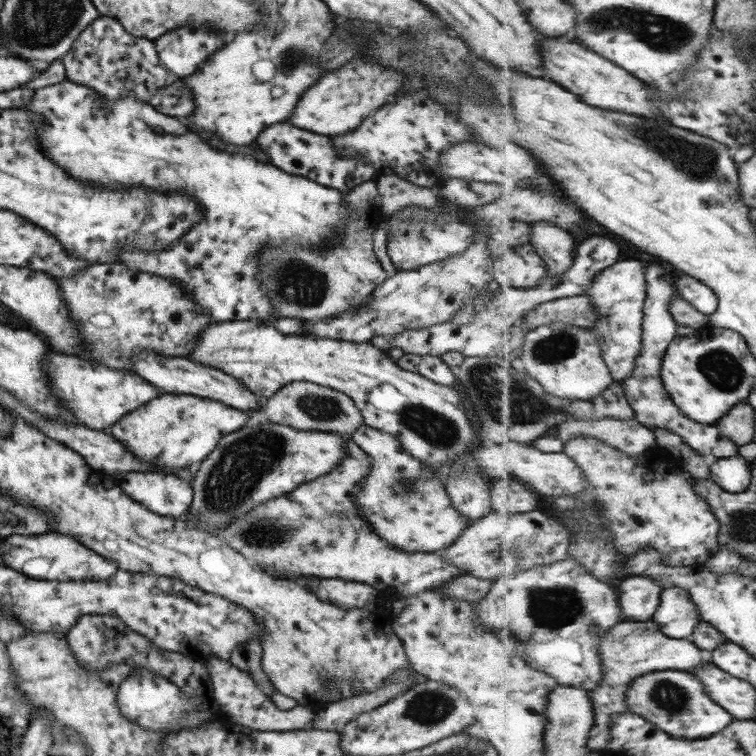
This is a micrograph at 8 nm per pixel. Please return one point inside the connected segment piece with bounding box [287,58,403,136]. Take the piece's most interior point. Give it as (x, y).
(353, 91)

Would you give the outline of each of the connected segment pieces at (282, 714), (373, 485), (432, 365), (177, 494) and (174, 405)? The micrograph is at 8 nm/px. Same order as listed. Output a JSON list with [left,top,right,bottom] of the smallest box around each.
[[202,655,316,732],[348,426,467,552],[395,353,455,386],[120,471,193,518],[108,394,249,472]]

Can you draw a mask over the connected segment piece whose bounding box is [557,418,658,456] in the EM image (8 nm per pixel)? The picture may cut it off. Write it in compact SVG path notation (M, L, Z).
M604 418L603 420L570 420L561 424L557 435L565 444L571 438L590 436L607 442L619 450L639 456L658 444L656 434L652 429L641 424L636 418L631 420L617 420Z

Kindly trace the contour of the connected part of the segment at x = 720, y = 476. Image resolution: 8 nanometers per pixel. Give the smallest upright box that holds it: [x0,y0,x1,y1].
[710,454,752,493]

